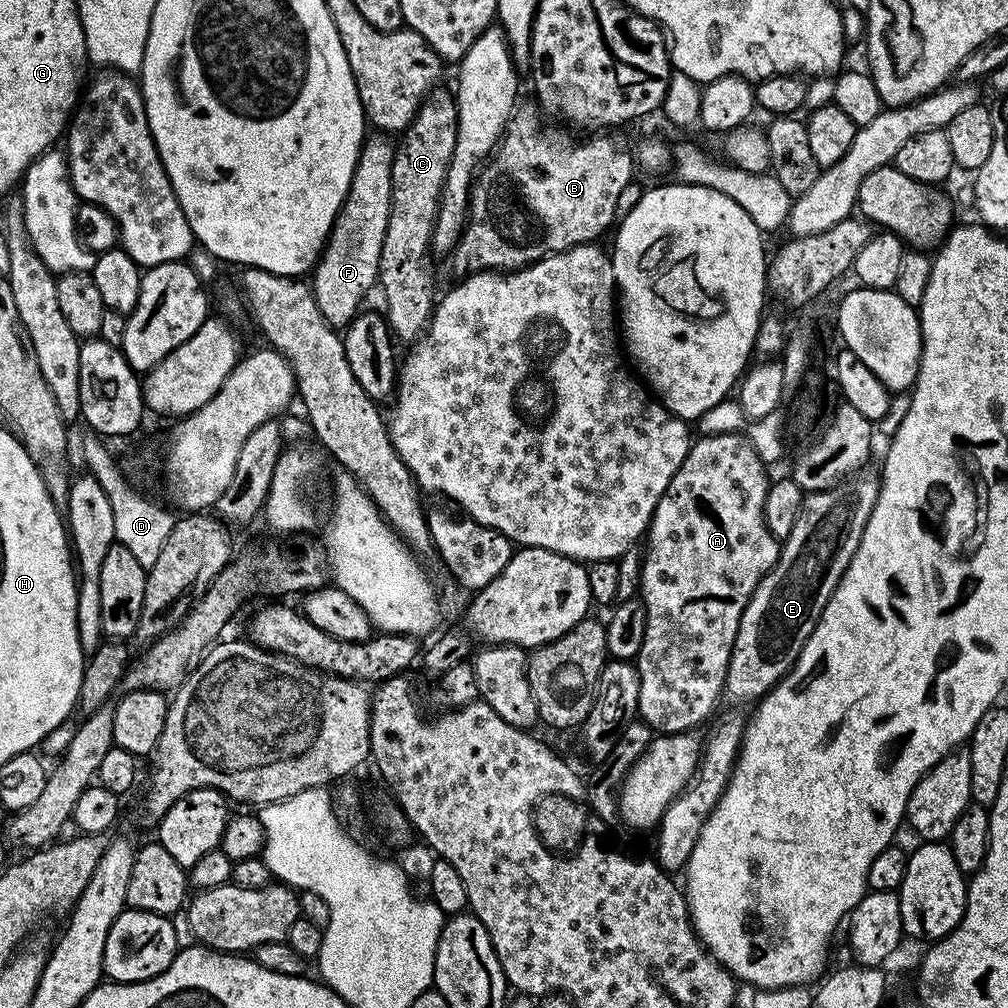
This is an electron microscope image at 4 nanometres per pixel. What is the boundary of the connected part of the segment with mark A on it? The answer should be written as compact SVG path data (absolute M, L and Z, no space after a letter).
M727 432L722 435L710 435L699 437L689 447L688 454L682 466L674 474L670 486L662 494L658 506L652 515L652 522L648 526L646 541L648 549L643 549L643 564L640 570L640 585L638 596L644 606L644 637L640 653L636 655L635 665L638 670L638 716L649 728L660 734L673 732L686 732L699 729L700 723L711 714L722 700L724 691L724 679L730 662L730 654L734 646L734 638L738 634L738 626L750 598L756 587L762 582L762 578L774 567L780 557L781 541L766 526L764 507L766 506L766 494L770 483L769 469L766 467L757 453L756 447L745 435L741 433Z

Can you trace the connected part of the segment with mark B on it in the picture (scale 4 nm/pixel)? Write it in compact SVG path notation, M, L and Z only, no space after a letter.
M532 112L513 115L495 152L473 179L472 195L468 197L470 219L465 223L454 249L456 268L462 272L460 274L469 270L525 268L543 256L551 256L553 252L564 252L579 244L599 241L599 236L608 227L613 227L617 219L616 207L632 180L634 156L633 153L631 156L624 152L618 141L608 137L611 135L589 136L592 136L589 140L575 144L566 133L554 128L543 128L539 118Z

